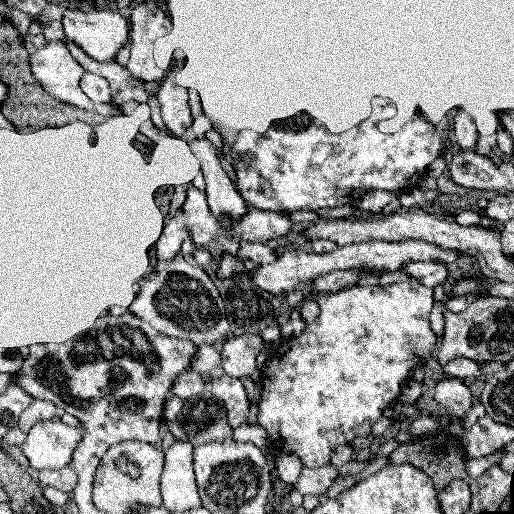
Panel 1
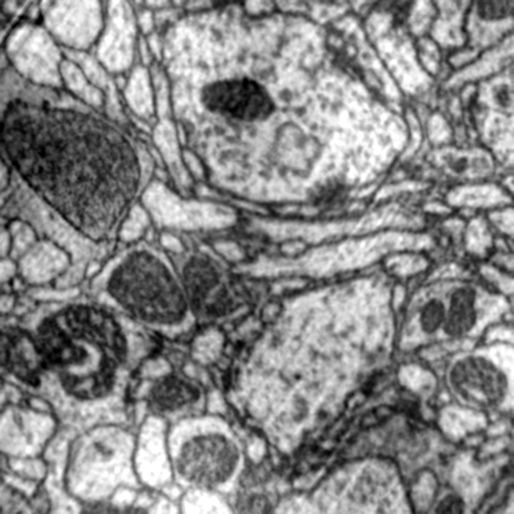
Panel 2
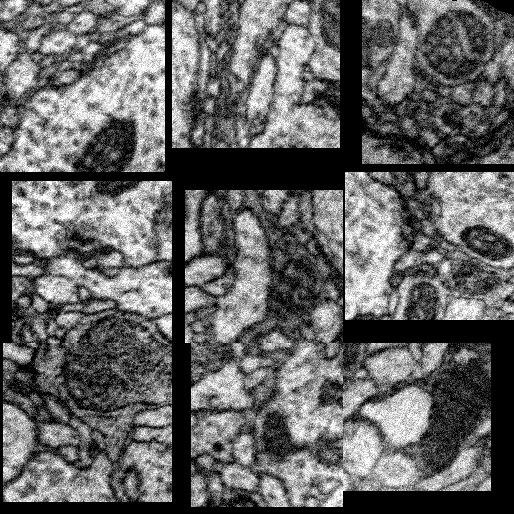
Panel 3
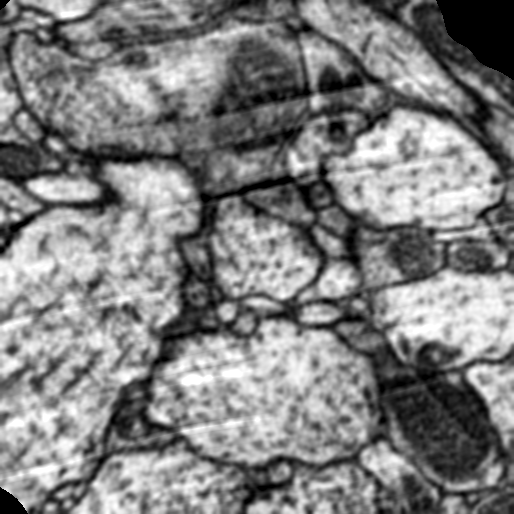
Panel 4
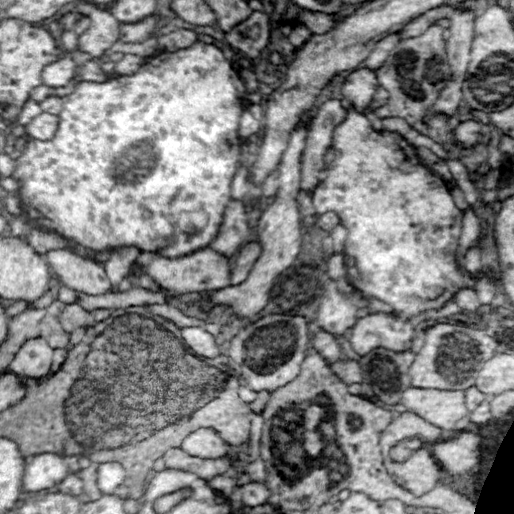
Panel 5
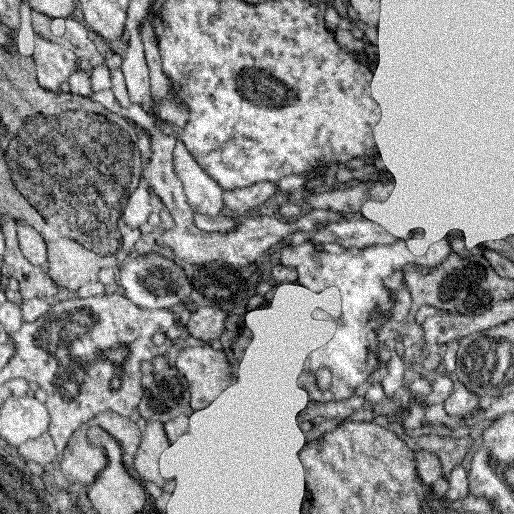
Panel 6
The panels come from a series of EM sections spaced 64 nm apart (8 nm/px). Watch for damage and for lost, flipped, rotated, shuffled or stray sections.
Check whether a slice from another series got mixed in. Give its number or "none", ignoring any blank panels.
4

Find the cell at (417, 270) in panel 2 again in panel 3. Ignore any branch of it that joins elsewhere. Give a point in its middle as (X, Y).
(260, 95)

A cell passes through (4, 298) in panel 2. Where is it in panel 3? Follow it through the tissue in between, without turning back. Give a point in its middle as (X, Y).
(235, 474)

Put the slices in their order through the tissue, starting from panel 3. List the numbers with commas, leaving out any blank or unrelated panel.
3, 6, 5, 1, 2

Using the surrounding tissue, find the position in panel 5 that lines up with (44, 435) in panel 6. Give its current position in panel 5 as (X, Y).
(378, 504)

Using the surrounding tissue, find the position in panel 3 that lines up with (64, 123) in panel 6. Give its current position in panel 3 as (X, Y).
(66, 349)

